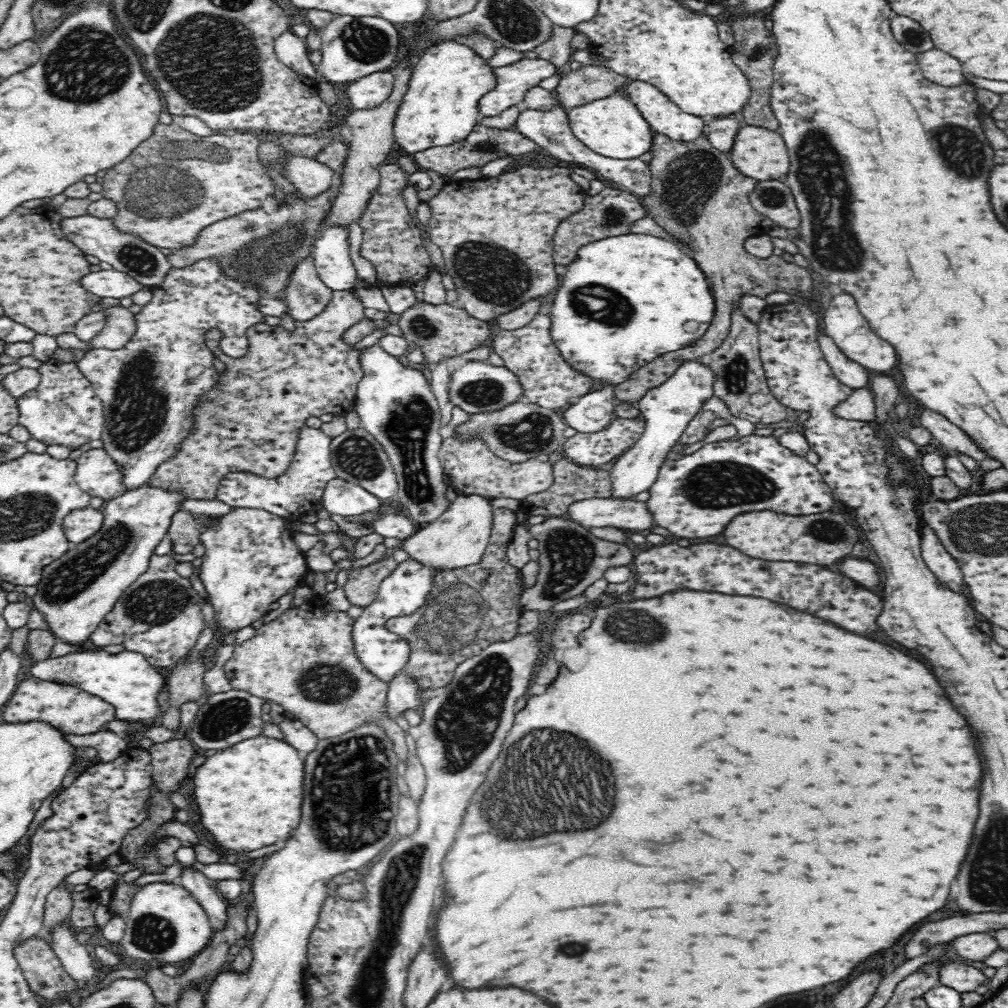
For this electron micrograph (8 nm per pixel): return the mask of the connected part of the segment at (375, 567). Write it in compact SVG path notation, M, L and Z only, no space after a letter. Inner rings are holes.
M386 556L378 562L351 570L344 584L348 602L363 609L372 604L378 594L380 583L397 567L397 564L395 559Z

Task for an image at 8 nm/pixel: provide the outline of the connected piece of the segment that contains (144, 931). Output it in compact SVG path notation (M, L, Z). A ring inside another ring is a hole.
M162 882L148 884L134 894L125 924L124 952L139 962L149 962L148 966L183 964L206 949L213 933L209 916L190 891Z

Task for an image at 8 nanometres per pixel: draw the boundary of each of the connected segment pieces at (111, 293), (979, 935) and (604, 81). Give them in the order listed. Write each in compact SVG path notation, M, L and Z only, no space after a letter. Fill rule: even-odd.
M110 269L85 274L80 284L93 295L100 298L126 298L132 296L138 290L142 290L143 284L128 276L125 272Z
M973 932L960 935L952 941L953 954L959 954L965 959L984 961L984 959L999 949L998 942L990 932Z
M581 65L578 70L559 78L557 100L566 108L576 108L606 96L615 95L626 86L628 77L601 65Z

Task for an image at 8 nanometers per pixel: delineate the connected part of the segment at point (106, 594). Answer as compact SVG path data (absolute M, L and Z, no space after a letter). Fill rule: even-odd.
M147 484L127 490L122 496L104 503L100 509L104 522L94 536L73 545L58 560L44 567L42 578L37 584L38 591L32 600L34 608L44 614L48 628L58 641L82 646L85 640L89 639L104 620L104 616L113 610L115 602L123 592L148 570L154 548L167 536L172 515L180 510L180 502L186 499L180 491L166 491Z

